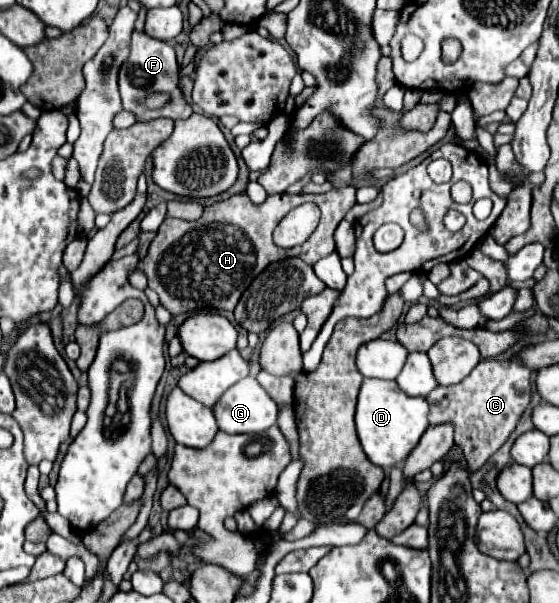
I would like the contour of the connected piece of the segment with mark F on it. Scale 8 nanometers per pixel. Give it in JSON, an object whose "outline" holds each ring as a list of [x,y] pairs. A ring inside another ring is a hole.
{"outline":[[[132,32],[132,42],[130,42],[130,56],[124,60],[124,64],[120,66],[118,72],[118,86],[120,86],[120,96],[122,96],[122,108],[132,112],[136,116],[136,122],[148,122],[148,120],[156,120],[156,118],[190,118],[192,116],[192,108],[190,104],[184,100],[182,90],[178,88],[178,64],[176,64],[176,52],[168,42],[156,40],[146,36],[144,32]],[[154,92],[166,92],[172,96],[172,102],[168,102],[164,108],[160,110],[146,110],[142,106],[136,104],[136,98],[144,98],[148,94]]]}

